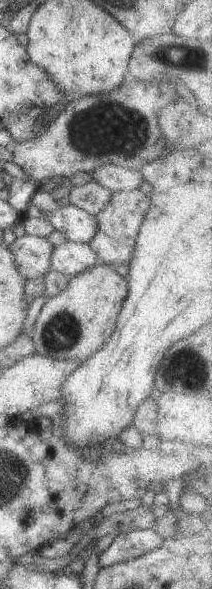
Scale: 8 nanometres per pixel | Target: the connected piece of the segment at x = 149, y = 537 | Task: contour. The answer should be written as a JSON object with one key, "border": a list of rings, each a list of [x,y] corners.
{"border":[[[153,528],[134,529],[121,532],[114,537],[113,542],[98,557],[99,567],[127,561],[153,551],[161,545],[163,537],[153,531]]]}

